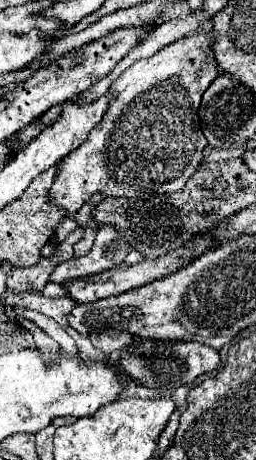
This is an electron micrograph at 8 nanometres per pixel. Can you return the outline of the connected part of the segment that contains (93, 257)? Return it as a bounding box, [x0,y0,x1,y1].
[50,227,130,283]

